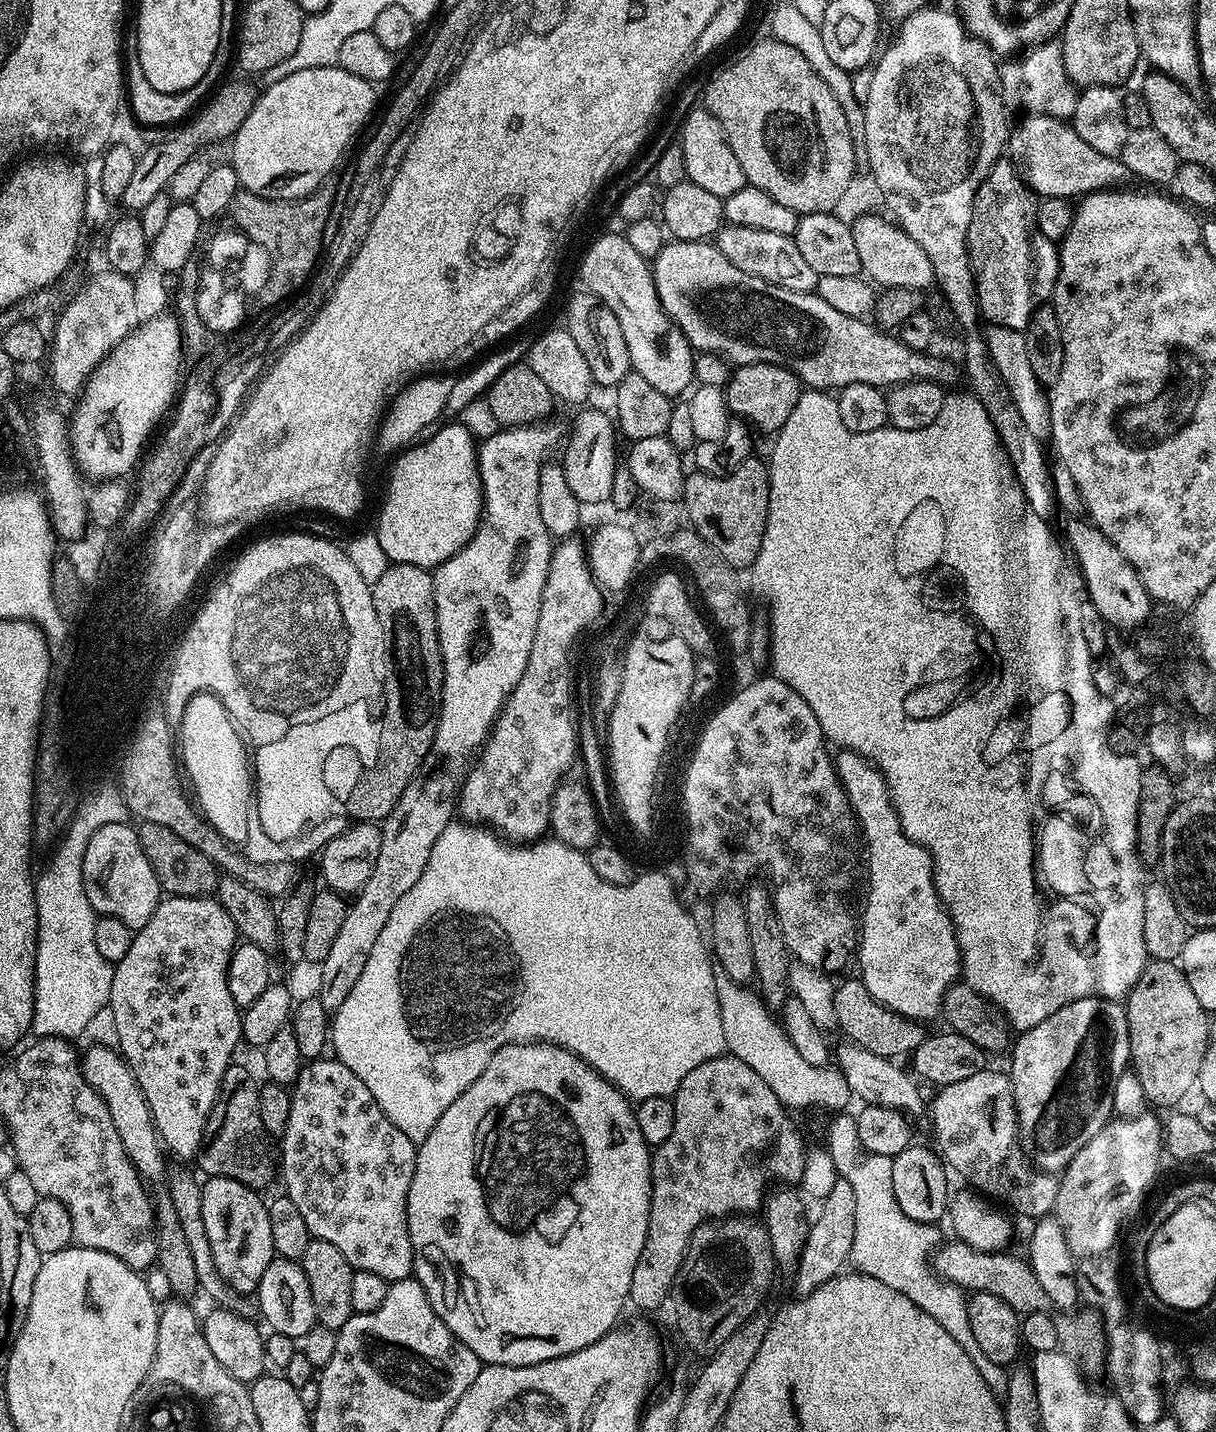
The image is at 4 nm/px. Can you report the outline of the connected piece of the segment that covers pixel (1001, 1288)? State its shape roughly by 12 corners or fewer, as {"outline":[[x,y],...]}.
{"outline":[[959,1239],[931,1262],[941,1280],[1002,1298],[1017,1314],[1045,1311],[1027,1259]]}

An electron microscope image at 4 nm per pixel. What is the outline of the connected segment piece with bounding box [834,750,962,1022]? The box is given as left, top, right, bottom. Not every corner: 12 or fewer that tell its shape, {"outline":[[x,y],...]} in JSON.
{"outline":[[872,761],[834,763],[868,847],[858,979],[941,1015],[960,943]]}

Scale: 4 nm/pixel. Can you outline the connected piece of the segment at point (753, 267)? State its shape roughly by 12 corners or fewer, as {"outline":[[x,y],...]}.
{"outline":[[728,224],[714,243],[738,270],[816,290],[793,237]]}

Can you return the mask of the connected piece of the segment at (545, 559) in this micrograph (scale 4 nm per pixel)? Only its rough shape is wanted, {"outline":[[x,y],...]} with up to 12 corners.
{"outline":[[556,418],[479,441],[480,525],[432,572],[438,730],[320,961],[346,1002],[530,662]]}

